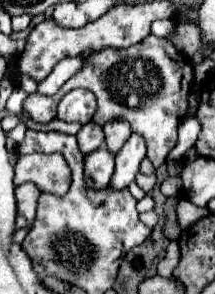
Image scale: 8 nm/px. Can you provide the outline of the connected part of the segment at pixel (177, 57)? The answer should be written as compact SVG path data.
M149 34L137 46L115 50L103 48L87 56L85 68L73 76L55 96L31 94L27 96L23 108L39 124L49 124L55 118L59 100L73 88L87 88L97 98L97 110L93 122L103 126L109 120L127 120L135 134L141 134L147 142L147 158L159 168L165 162L167 152L177 144L177 126L185 116L187 96L191 90L193 68L187 58L167 40Z

